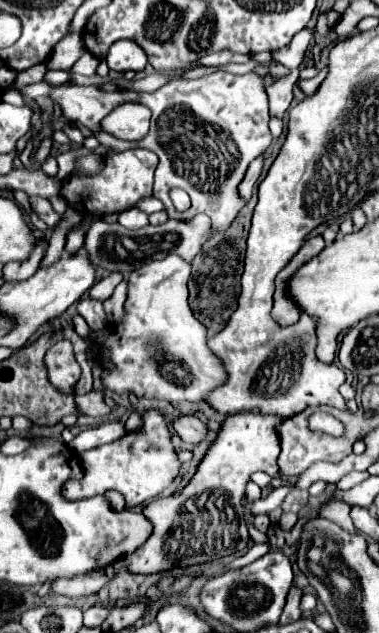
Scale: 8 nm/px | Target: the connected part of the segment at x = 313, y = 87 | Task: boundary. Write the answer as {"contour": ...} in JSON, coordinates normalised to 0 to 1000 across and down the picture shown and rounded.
{"contour":[[[852,111],[852,114],[842,114],[831,123],[821,123],[821,126],[789,126],[789,130],[784,130],[784,136],[789,136],[810,152],[821,152],[821,148],[831,148],[831,145],[836,145],[836,136],[858,126],[858,117],[863,117],[863,114]]]}

